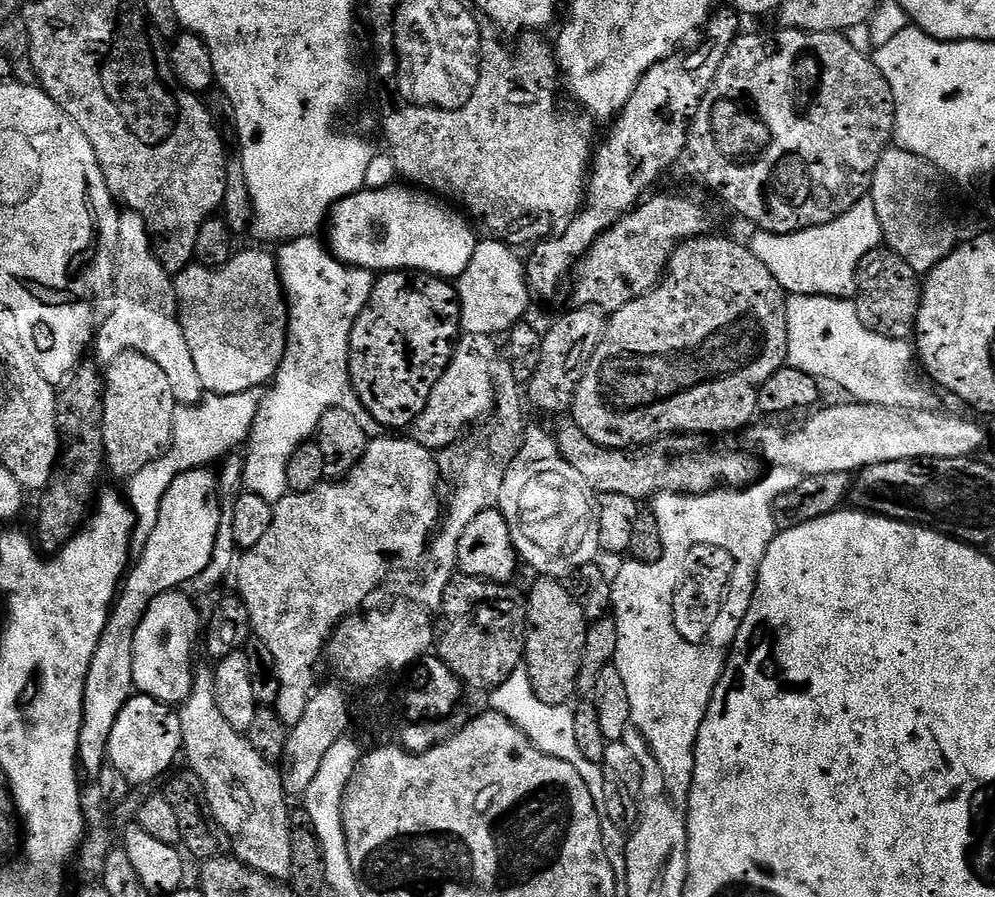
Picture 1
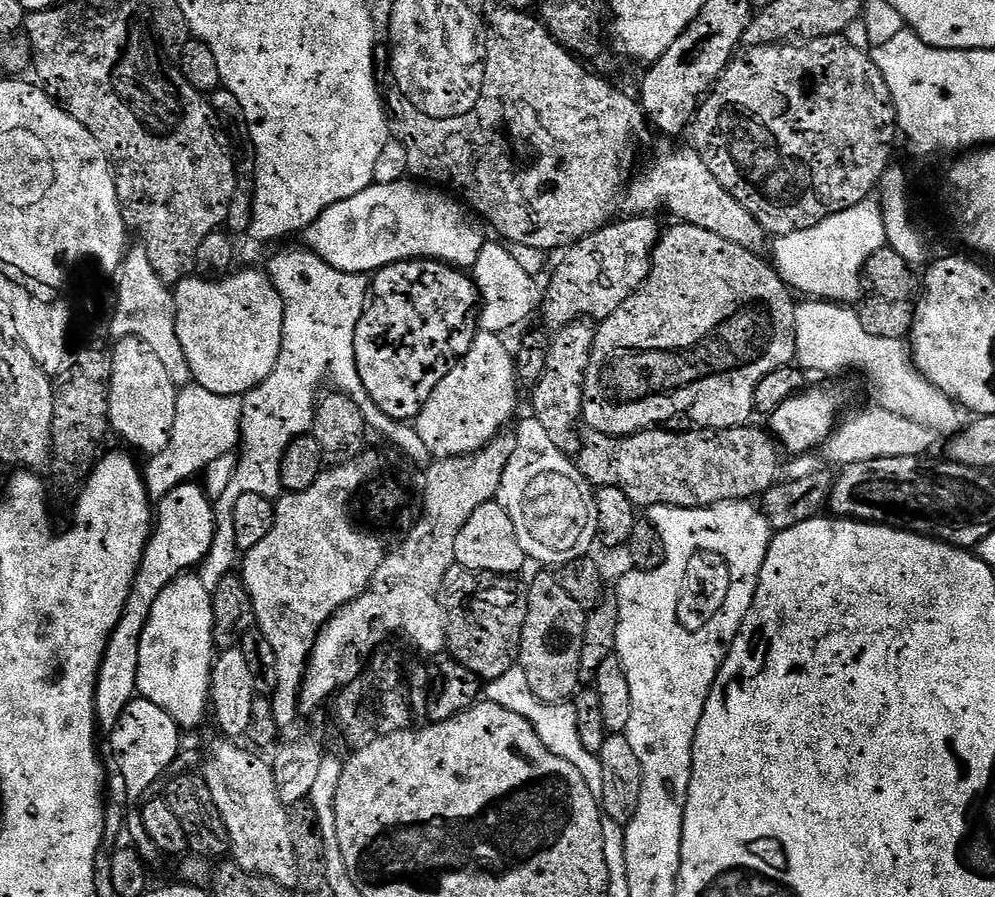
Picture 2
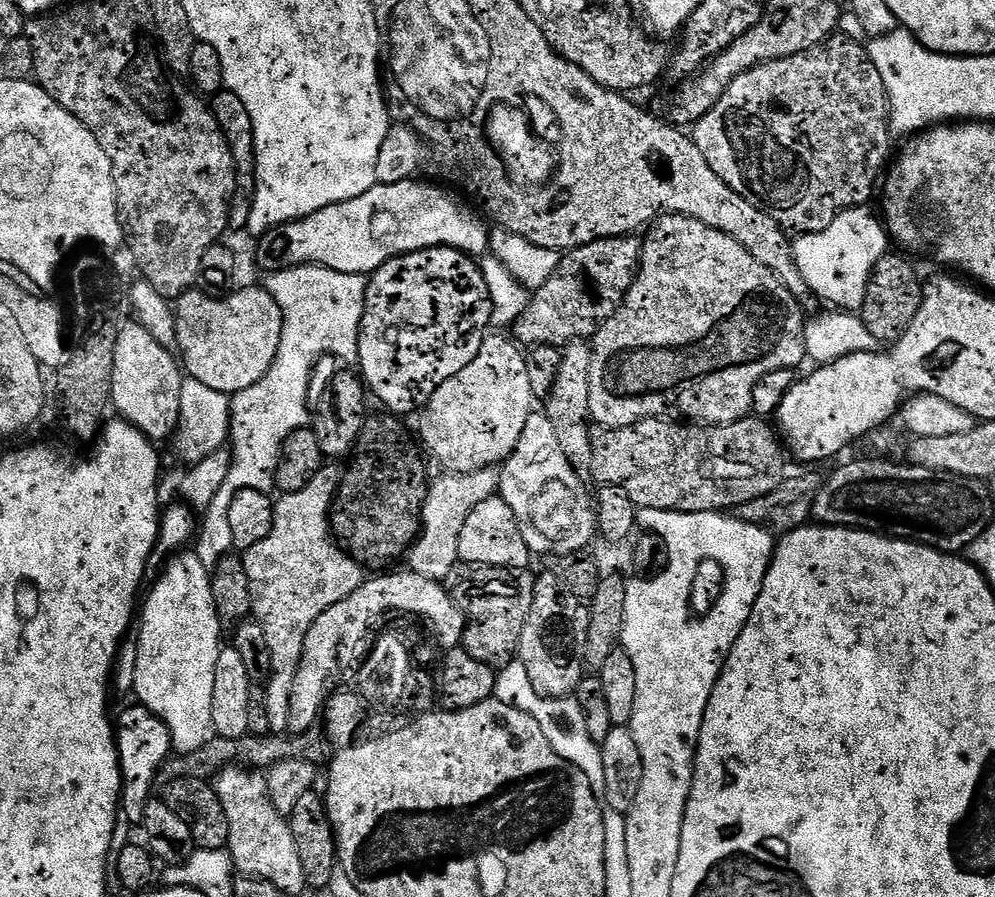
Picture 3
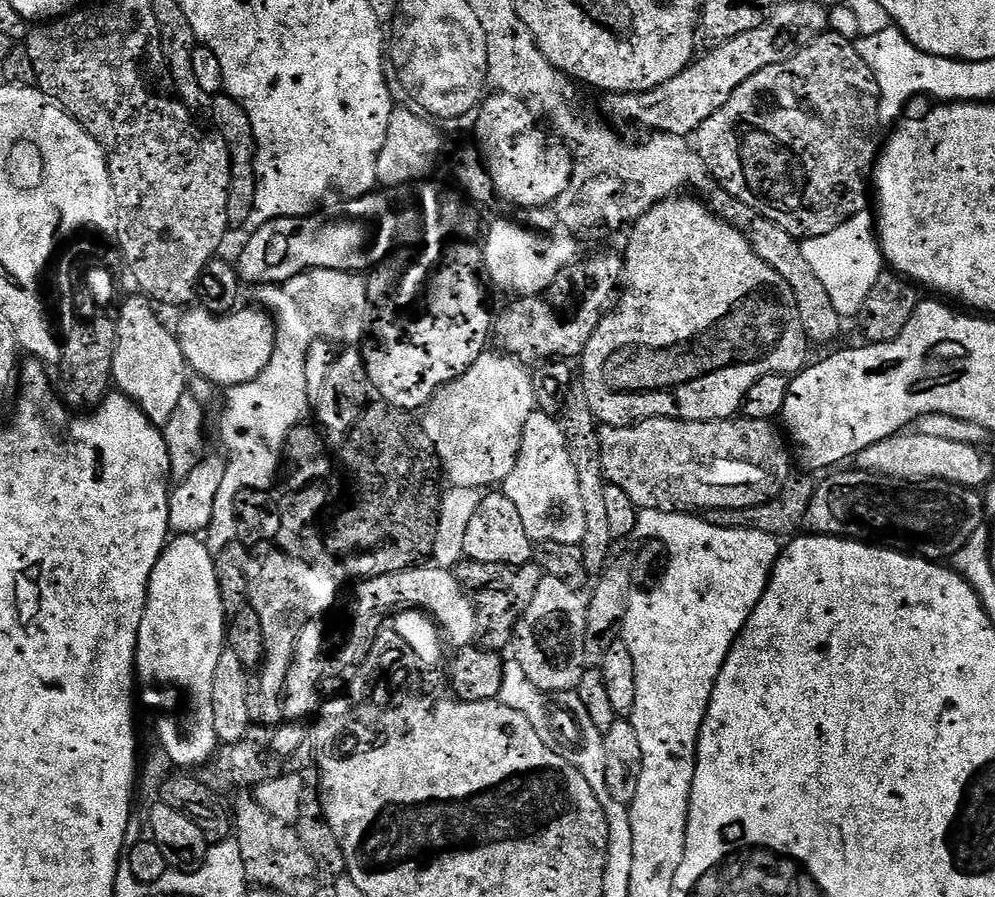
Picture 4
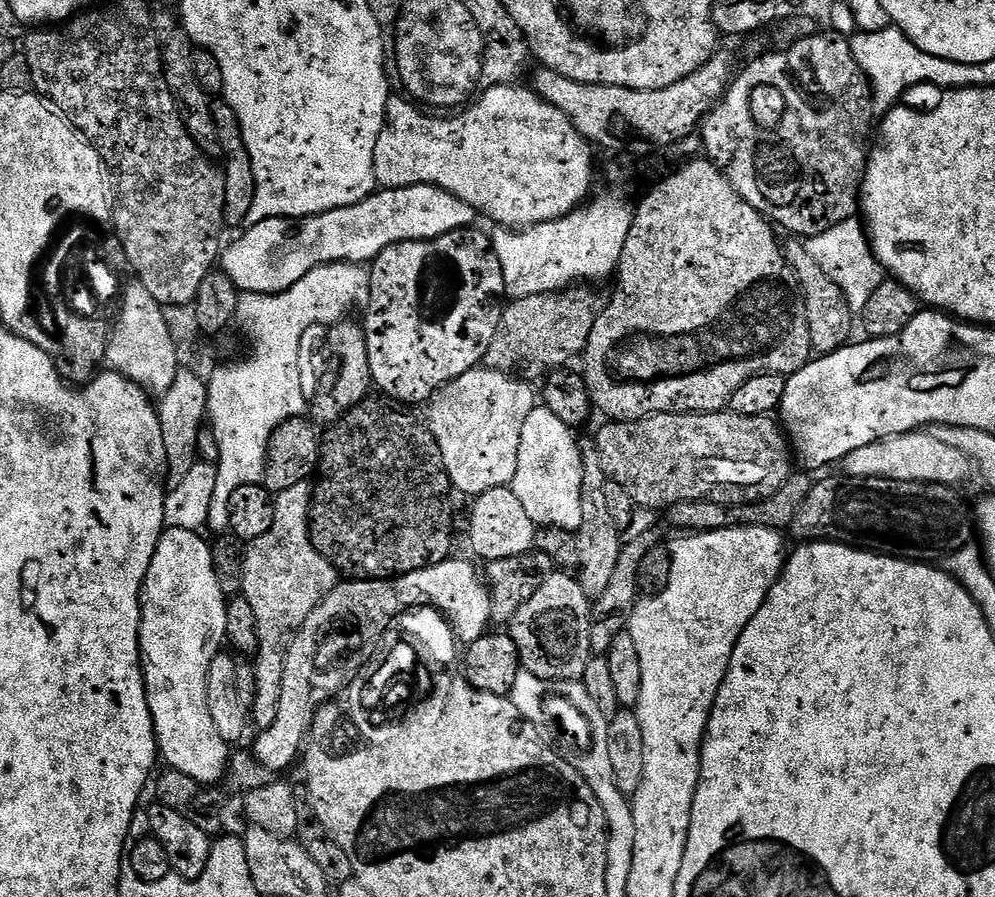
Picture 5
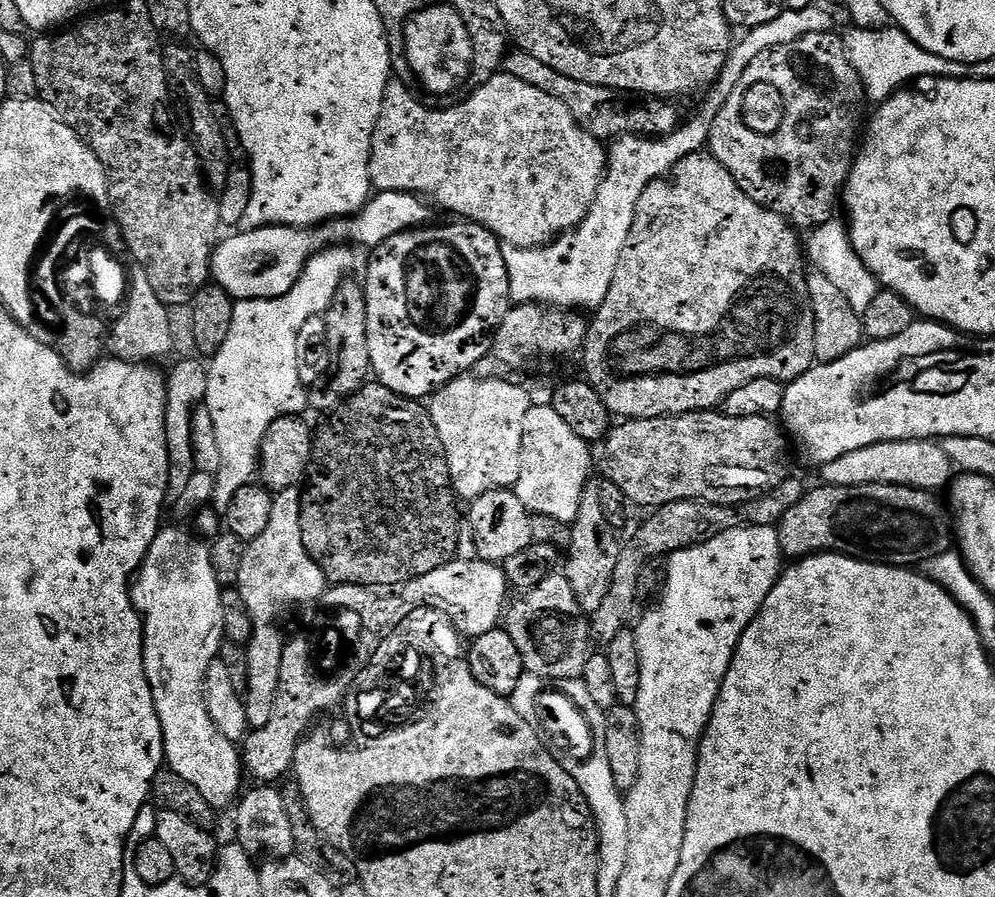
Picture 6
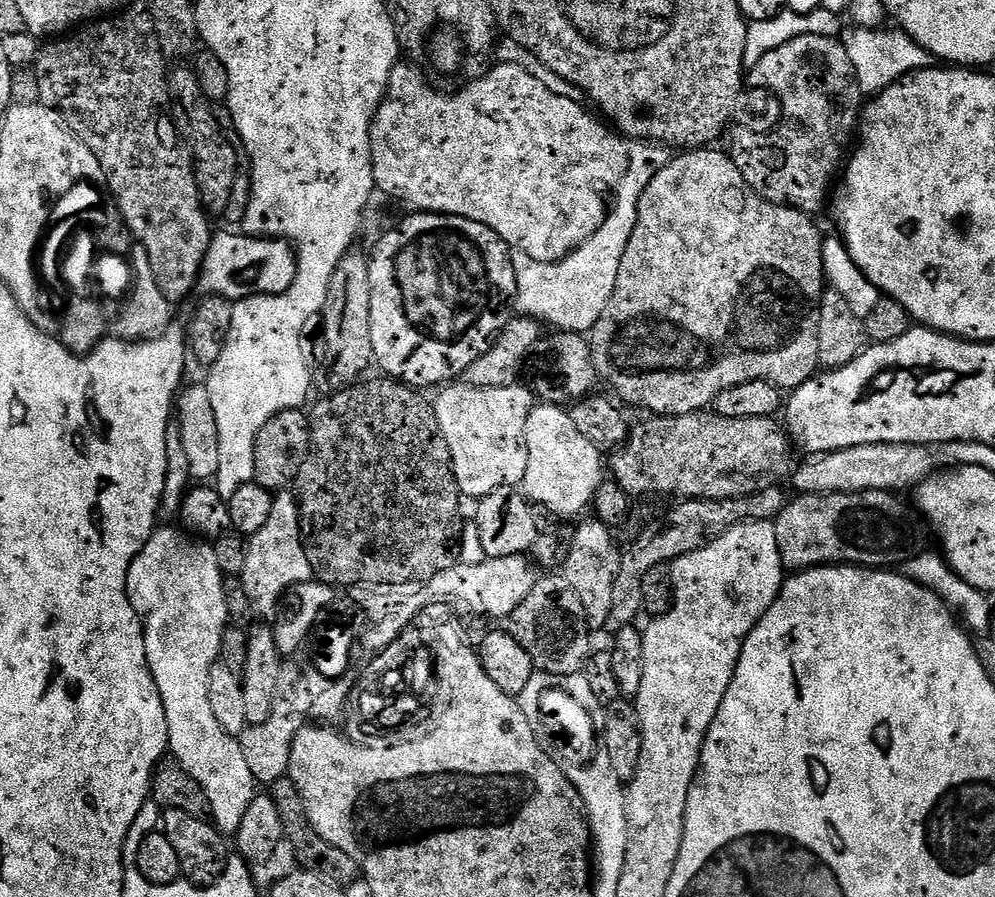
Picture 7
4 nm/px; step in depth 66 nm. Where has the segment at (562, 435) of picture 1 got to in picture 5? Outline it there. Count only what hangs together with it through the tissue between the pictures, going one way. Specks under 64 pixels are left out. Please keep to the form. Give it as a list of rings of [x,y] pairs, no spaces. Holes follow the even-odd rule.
[[[731,410],[660,412],[636,421],[604,422],[594,433],[594,439],[605,476],[626,490],[641,509],[667,510],[690,501],[718,502],[719,505],[754,504],[776,494],[794,468],[789,441],[773,417],[739,415]]]

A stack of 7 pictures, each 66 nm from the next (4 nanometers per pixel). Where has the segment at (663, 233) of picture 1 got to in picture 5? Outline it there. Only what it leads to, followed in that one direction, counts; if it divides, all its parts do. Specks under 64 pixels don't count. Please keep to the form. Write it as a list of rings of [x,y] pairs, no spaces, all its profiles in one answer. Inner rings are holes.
[[[573,286],[562,292],[547,292],[530,298],[512,300],[505,307],[494,342],[484,355],[483,367],[506,372],[528,382],[536,382],[548,373],[567,365],[588,345],[590,330],[600,317],[602,300],[588,286]]]

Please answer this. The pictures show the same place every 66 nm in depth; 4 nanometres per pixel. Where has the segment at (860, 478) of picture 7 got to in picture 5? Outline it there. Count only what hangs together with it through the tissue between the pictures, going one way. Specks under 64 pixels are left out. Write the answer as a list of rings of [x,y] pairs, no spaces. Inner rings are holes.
[[[931,431],[907,432],[890,438],[882,438],[878,442],[870,442],[870,446],[862,446],[851,454],[846,454],[842,461],[843,475],[850,478],[886,478],[894,482],[922,482],[923,484],[960,483],[974,472],[971,460],[962,454],[962,450],[954,450],[949,444],[934,438]]]

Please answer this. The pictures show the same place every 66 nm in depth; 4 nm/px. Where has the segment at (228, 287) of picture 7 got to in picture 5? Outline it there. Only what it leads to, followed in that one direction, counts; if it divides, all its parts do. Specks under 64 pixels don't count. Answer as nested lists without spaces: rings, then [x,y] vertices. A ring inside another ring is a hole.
[[[429,184],[377,190],[362,202],[317,216],[279,216],[251,225],[222,252],[222,270],[241,293],[269,296],[290,290],[310,270],[327,264],[367,265],[382,250],[403,240],[433,240],[447,232],[475,225],[475,208]]]

